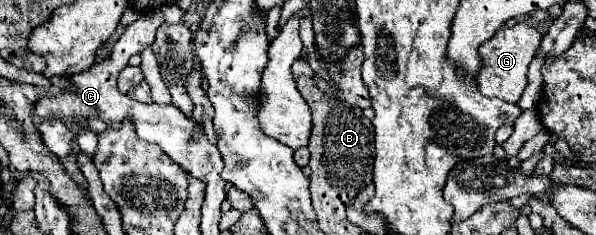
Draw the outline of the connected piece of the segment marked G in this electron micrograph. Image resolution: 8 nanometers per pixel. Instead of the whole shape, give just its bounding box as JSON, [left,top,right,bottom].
[478,22,542,102]

